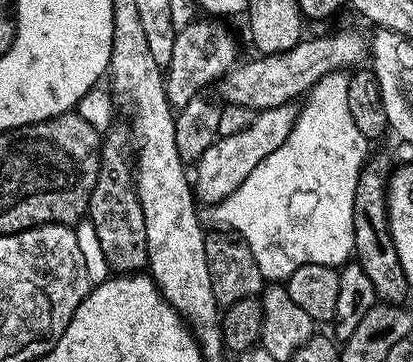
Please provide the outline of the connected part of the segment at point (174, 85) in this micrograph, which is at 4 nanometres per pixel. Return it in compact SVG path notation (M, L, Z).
M219 19L193 20L184 29L178 30L173 43L173 56L165 66L165 95L172 110L178 111L189 99L200 96L206 85L218 82L236 64L239 49L235 37Z

